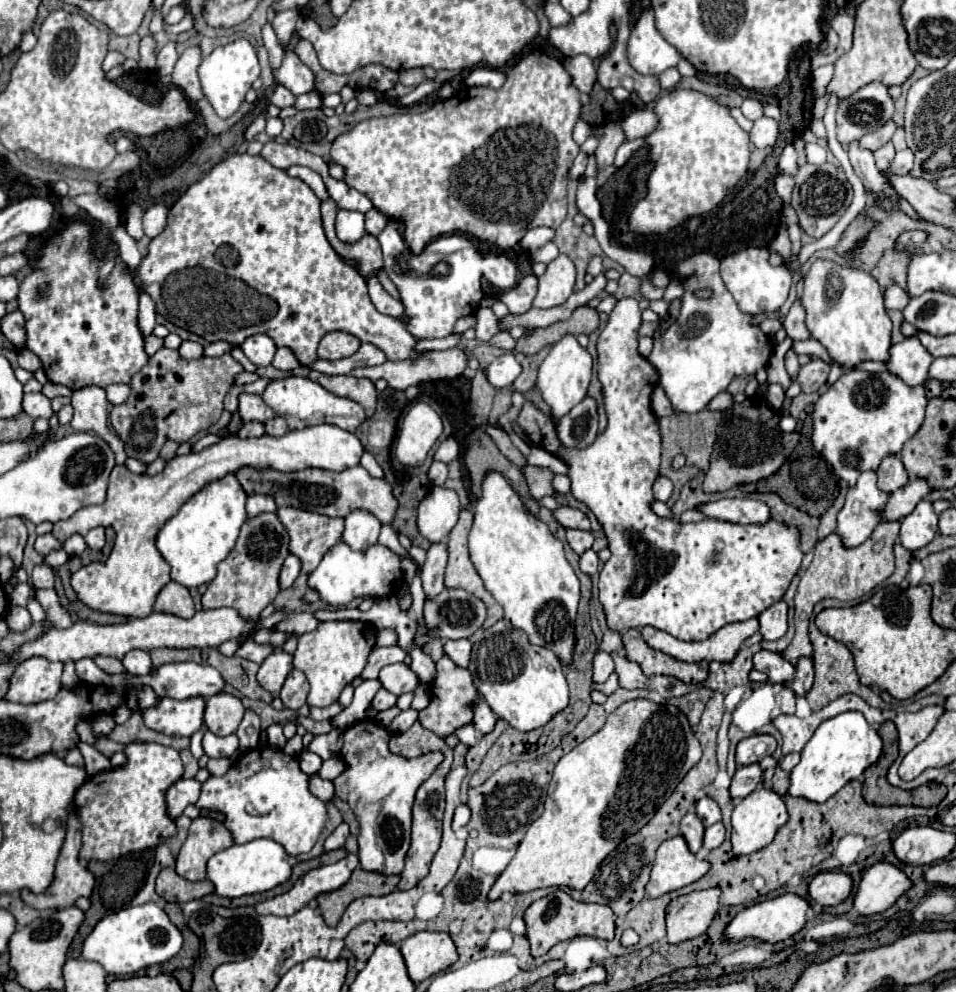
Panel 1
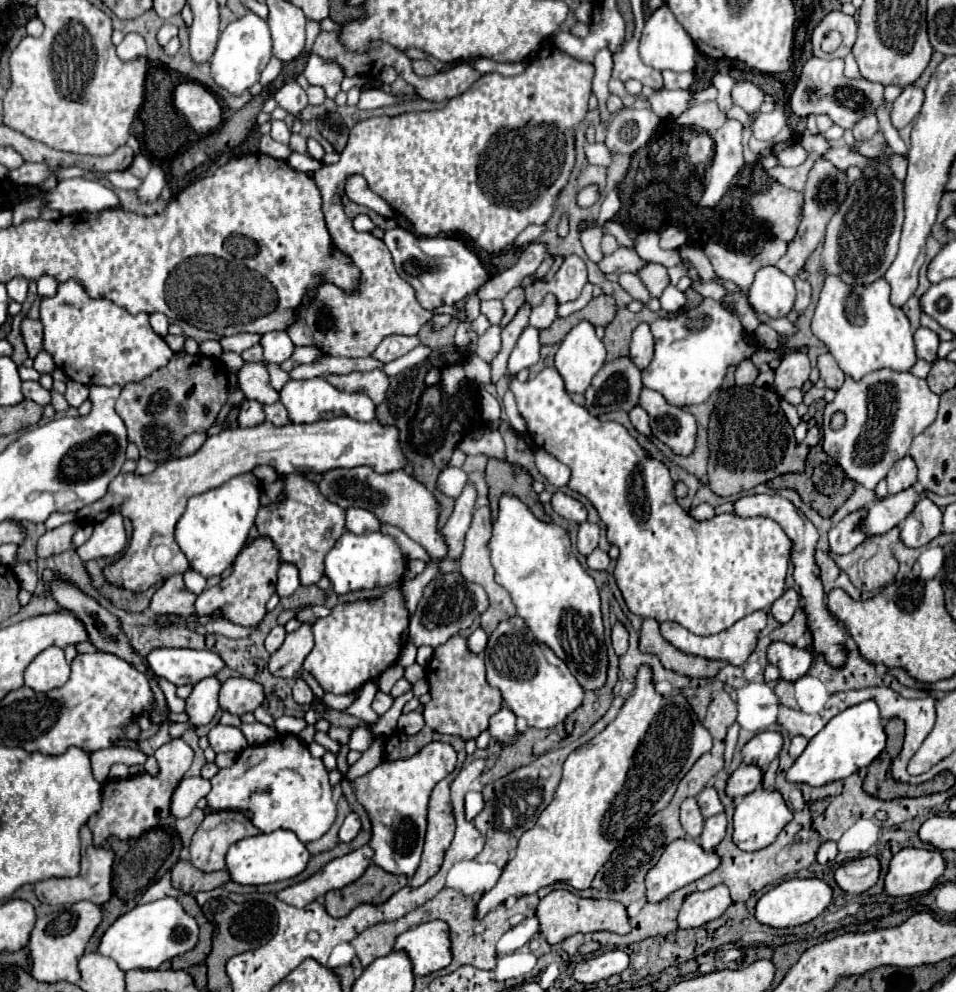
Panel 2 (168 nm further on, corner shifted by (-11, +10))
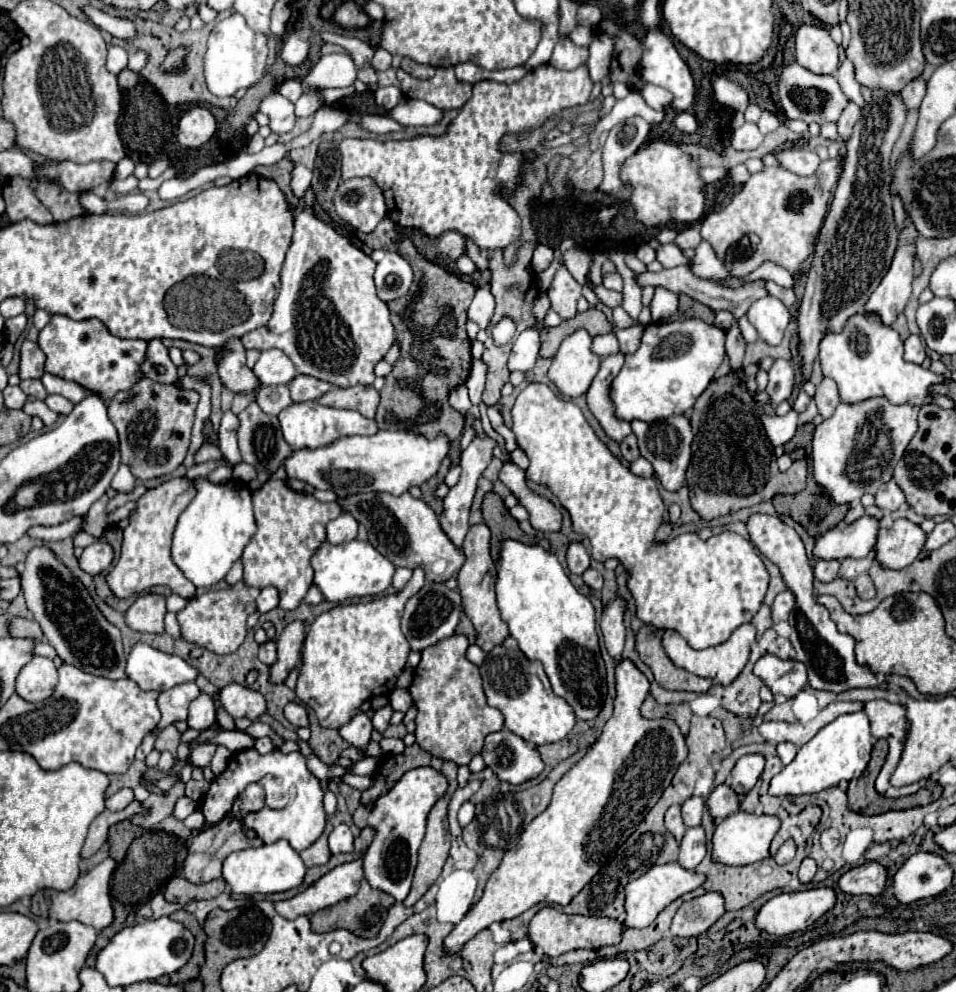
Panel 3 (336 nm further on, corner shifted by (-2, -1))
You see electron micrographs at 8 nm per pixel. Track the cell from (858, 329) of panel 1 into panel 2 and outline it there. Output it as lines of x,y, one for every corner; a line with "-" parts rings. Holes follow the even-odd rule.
828,275
812,319
812,333
828,347
840,369
854,381
878,369
904,373
918,361
908,317
890,303
890,285
884,279
878,279
870,287
846,287
838,277

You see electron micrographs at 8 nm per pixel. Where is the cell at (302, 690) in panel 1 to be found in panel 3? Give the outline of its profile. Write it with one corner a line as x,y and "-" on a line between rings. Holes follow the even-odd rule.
289,704
285,706
285,718
293,722
293,726
307,726
307,710
301,704

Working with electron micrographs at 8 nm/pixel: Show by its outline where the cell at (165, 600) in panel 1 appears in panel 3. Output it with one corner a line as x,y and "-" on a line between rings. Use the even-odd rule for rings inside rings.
145,594
139,596
137,602
127,610
125,622
137,632
151,632
151,634
163,634
165,632
165,598
157,594

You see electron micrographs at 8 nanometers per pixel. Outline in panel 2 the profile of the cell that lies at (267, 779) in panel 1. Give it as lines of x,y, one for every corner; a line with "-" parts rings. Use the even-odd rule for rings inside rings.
286,735
264,745
250,745
238,753
236,761
228,769
220,769
218,775
210,779
212,791
208,793
208,807
214,811
252,811
252,823
262,833
272,833
278,829
288,829
298,835
302,843
320,839
336,819
336,803
332,799
332,787
328,783
328,771
324,769
322,759
314,759
308,751
308,745
295,735

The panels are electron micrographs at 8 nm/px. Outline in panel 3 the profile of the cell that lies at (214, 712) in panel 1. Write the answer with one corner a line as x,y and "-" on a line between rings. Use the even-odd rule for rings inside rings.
229,684
219,692
221,706
233,718
255,720
265,712
265,698
243,684

